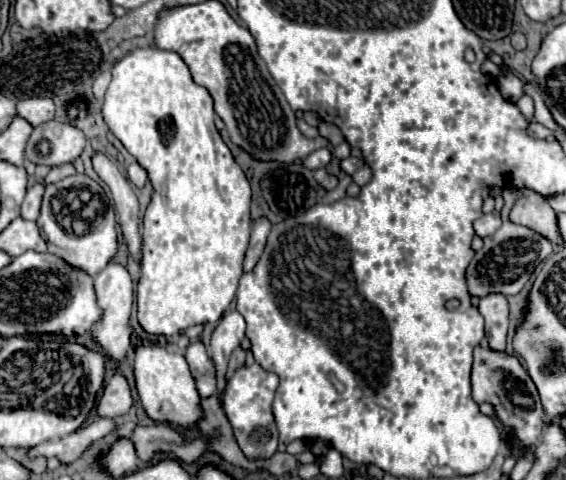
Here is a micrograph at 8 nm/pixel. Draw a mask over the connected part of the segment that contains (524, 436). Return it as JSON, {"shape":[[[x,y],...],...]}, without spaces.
{"shape":[[[476,346],[474,364],[472,364],[472,398],[478,404],[482,404],[482,402],[492,404],[494,416],[506,426],[504,430],[516,434],[516,436],[512,436],[512,434],[504,436],[504,442],[508,444],[508,452],[514,458],[518,458],[524,448],[534,446],[534,442],[538,440],[538,432],[542,432],[542,428],[544,428],[546,412],[538,398],[538,390],[536,390],[532,378],[528,376],[528,372],[522,368],[518,356]]]}

